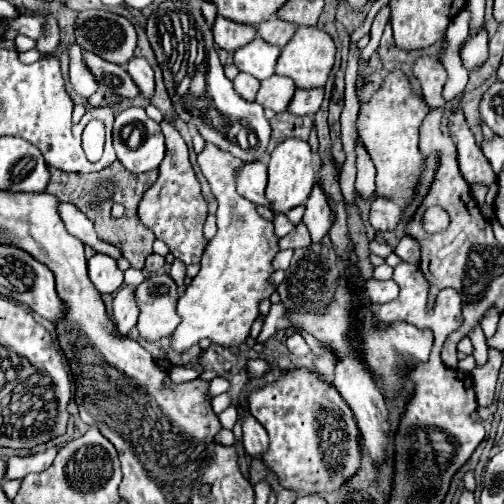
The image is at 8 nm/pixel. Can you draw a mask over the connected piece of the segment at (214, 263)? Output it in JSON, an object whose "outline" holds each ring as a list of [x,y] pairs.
{"outline":[[[206,143],[204,151],[198,155],[198,165],[218,199],[218,233],[204,251],[200,273],[178,299],[178,315],[182,317],[182,323],[176,331],[182,331],[182,339],[174,333],[174,347],[186,349],[200,339],[214,339],[216,345],[224,347],[238,347],[250,335],[260,301],[276,291],[276,285],[270,283],[270,275],[274,273],[272,259],[276,251],[280,251],[278,237],[274,235],[272,221],[262,219],[256,205],[236,191],[236,171],[242,167],[240,159],[222,151],[214,143]]]}

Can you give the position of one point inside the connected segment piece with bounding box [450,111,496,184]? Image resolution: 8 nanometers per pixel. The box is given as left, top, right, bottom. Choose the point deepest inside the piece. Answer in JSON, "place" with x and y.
{"place":[473,166]}

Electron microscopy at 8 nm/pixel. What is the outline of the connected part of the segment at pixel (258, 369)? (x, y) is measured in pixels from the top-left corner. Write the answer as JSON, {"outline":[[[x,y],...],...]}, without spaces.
{"outline":[[[252,359],[248,363],[248,371],[250,371],[250,377],[262,377],[270,371],[270,365],[264,359]]]}

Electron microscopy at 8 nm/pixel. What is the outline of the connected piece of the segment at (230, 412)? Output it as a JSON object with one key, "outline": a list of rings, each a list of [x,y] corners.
{"outline":[[[232,405],[232,407],[224,409],[218,417],[220,417],[220,423],[222,423],[222,427],[224,427],[224,429],[232,429],[232,427],[234,427],[234,423],[236,423],[236,419],[238,419],[236,407]]]}

